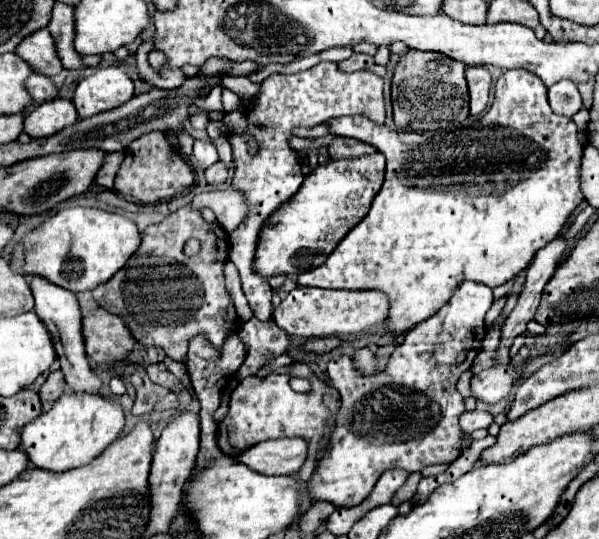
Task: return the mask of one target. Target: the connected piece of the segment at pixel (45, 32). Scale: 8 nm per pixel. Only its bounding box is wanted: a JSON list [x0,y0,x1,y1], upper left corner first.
[16,28,64,76]

